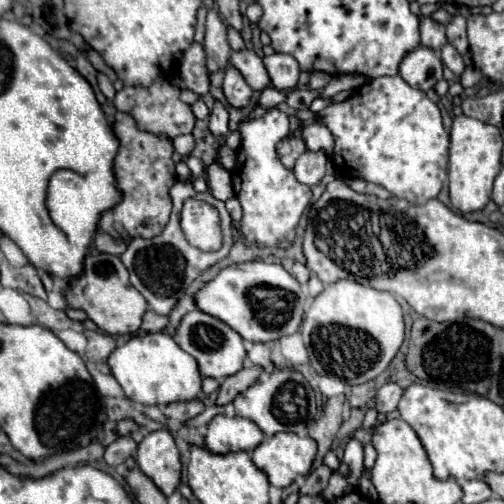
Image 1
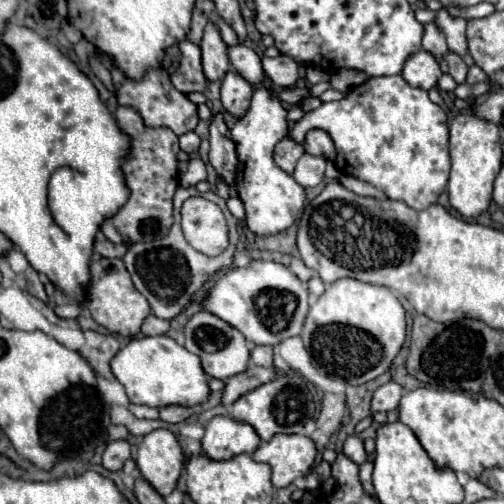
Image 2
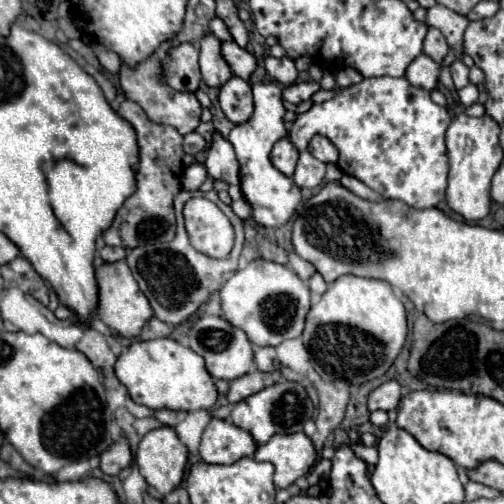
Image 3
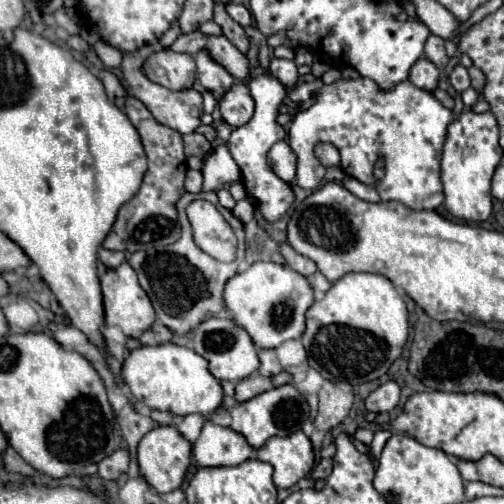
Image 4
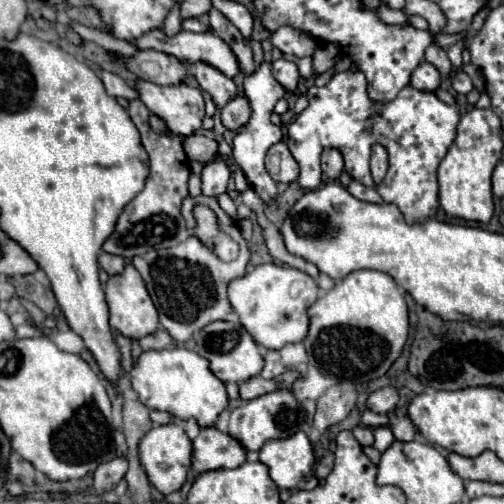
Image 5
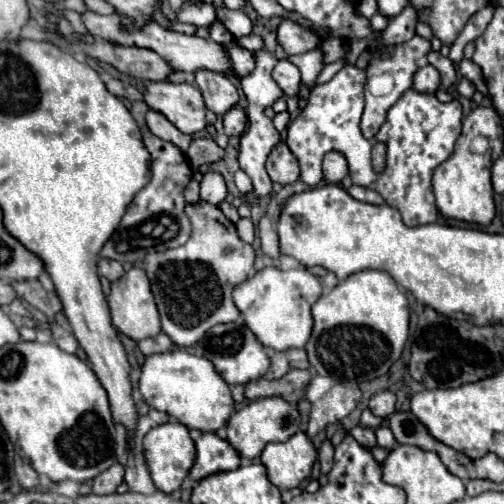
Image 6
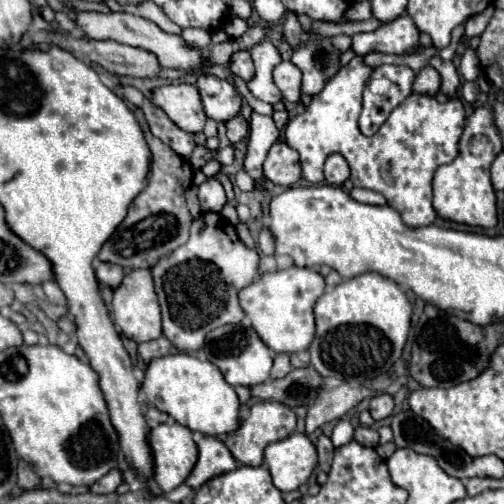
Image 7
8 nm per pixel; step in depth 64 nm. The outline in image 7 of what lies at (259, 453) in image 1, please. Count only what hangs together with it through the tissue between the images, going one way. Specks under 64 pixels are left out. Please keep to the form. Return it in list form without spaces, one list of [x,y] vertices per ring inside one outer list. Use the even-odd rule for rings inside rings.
[[[296,432],[286,440],[268,444],[264,450],[264,464],[272,474],[274,486],[282,492],[290,492],[312,476],[318,456],[308,436]]]

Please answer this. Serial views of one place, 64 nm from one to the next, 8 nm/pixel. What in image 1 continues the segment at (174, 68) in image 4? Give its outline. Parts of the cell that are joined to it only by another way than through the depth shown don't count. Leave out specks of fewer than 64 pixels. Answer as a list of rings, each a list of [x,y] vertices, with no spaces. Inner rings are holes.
[[[194,42],[184,52],[184,60],[182,60],[176,84],[180,88],[188,88],[200,96],[210,90],[210,70],[206,66],[206,50],[202,44]]]

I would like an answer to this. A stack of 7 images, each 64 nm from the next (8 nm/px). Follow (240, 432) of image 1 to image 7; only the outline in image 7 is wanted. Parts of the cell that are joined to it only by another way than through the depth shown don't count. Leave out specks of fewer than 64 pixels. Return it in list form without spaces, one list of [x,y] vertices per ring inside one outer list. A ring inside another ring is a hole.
[[[204,436],[198,442],[198,462],[196,462],[192,474],[188,476],[186,484],[192,488],[200,488],[210,478],[236,470],[236,468],[238,468],[238,462],[234,460],[234,456],[226,448],[226,444],[220,442],[216,436]]]

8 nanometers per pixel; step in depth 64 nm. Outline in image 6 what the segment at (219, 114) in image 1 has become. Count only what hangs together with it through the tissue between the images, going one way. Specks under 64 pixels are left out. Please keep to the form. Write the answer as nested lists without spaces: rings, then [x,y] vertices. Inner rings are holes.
[[[210,170],[200,182],[200,198],[212,204],[220,204],[226,198],[226,180],[220,172]]]

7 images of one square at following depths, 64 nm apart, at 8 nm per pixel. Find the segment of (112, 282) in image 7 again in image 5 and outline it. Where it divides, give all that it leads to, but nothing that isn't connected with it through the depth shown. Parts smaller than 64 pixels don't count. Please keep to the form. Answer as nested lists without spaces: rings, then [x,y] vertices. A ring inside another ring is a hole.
[[[100,252],[98,262],[100,262],[100,266],[102,266],[102,268],[104,268],[108,274],[122,272],[122,268],[124,268],[124,258],[122,258],[122,256],[108,254],[108,252]]]

